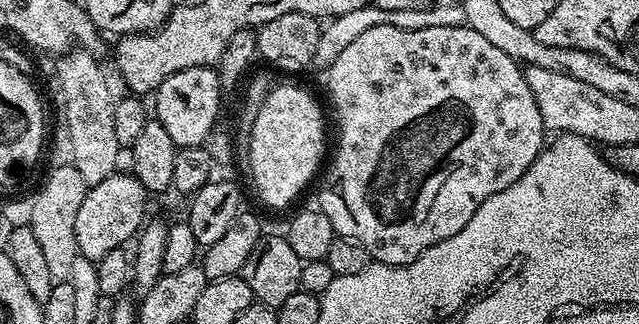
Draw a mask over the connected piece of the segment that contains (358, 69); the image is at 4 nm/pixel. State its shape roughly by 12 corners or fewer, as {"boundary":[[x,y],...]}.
{"boundary":[[369,27],[317,208],[372,262],[457,235],[545,148],[520,62]]}

